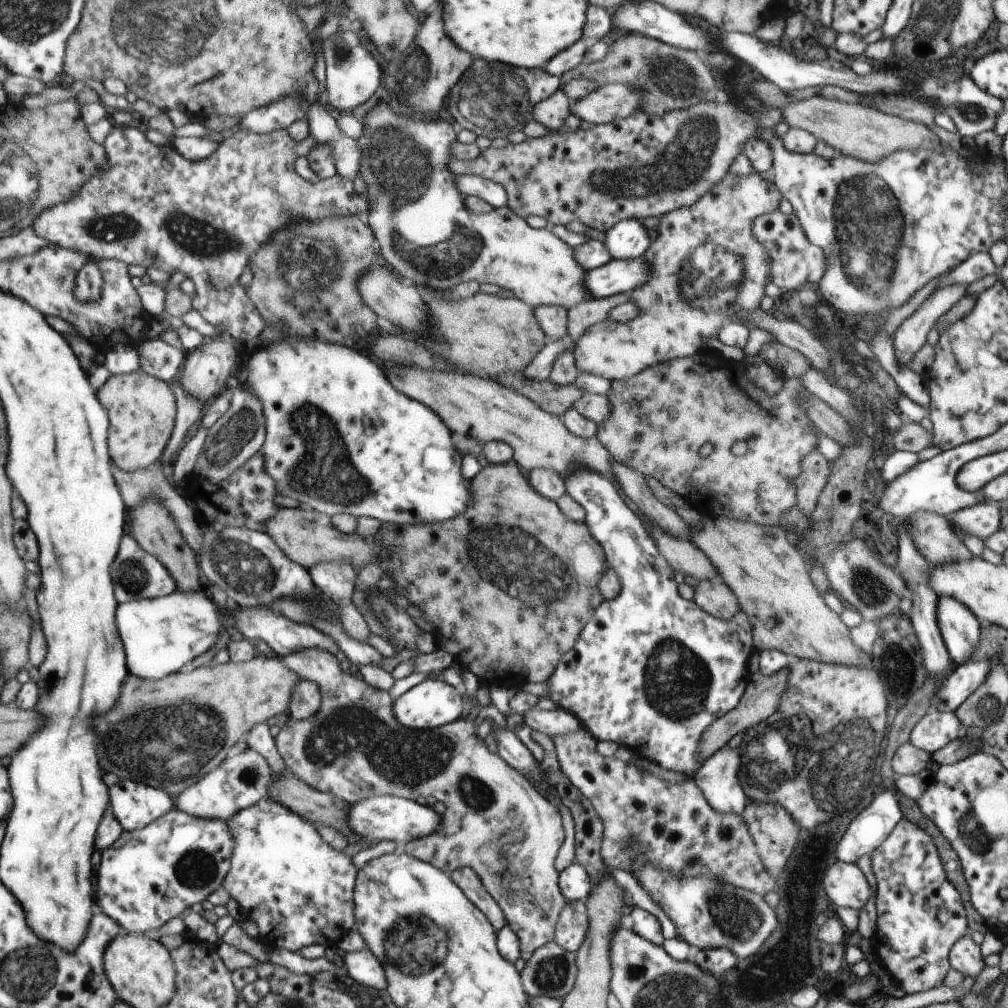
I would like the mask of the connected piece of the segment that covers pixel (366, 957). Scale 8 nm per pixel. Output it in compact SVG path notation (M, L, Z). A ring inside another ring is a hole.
M369 949L346 952L343 965L346 968L346 976L349 976L358 984L363 984L372 989L375 988L382 993L385 992L385 973Z

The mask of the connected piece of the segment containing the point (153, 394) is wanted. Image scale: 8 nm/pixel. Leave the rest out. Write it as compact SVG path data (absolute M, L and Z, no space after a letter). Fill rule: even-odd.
M140 368L134 373L113 375L99 392L99 400L111 414L111 458L115 458L119 468L127 472L149 469L164 456L178 418L178 402L173 387L173 383L158 379Z

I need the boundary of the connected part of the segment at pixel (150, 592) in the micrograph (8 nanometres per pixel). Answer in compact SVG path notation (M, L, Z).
M133 536L123 538L119 558L115 560L115 596L119 602L131 602L139 599L161 598L178 590L178 582L170 570L155 556L149 554Z

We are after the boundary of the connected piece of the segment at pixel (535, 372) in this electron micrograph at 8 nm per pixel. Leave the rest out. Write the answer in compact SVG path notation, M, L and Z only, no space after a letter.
M567 336L559 340L549 340L547 346L539 352L531 364L521 370L523 376L532 381L544 381L549 376L554 358L564 350L572 352L573 347L574 342Z

